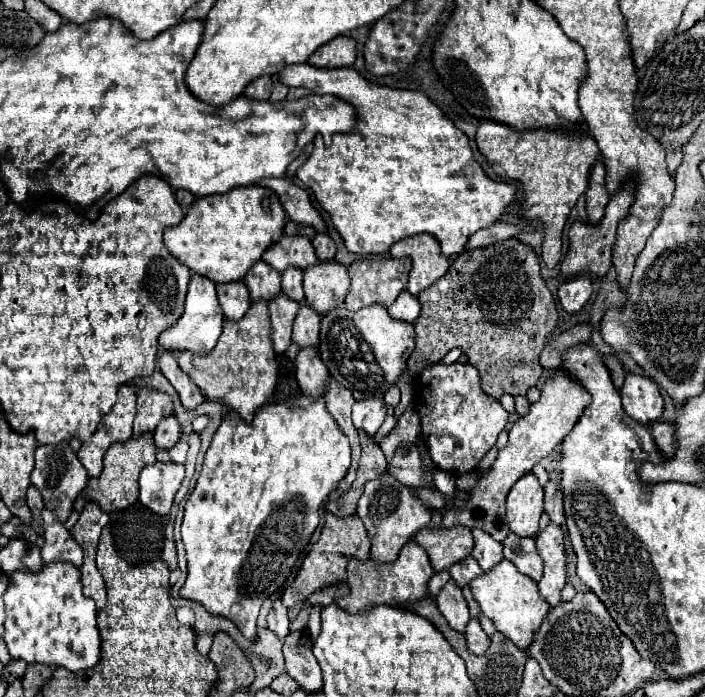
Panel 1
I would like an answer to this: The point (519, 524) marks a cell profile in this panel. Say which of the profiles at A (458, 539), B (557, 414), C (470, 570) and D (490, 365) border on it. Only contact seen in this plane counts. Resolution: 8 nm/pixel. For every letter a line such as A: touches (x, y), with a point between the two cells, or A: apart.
A: apart
B: touches (506, 499)
C: apart
D: apart

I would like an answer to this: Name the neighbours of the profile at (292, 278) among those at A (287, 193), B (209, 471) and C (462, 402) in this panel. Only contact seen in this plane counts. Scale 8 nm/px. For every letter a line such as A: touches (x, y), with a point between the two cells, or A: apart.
A: apart
B: apart
C: apart

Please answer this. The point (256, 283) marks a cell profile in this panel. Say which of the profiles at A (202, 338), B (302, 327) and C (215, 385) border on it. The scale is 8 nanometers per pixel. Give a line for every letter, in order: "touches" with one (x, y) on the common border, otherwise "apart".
A: apart
B: apart
C: touches (260, 298)

